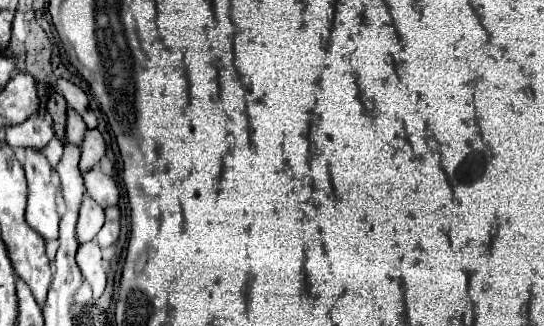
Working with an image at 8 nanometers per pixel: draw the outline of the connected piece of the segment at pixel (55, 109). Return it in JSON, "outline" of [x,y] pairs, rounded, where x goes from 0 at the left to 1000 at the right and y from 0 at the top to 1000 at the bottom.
{"outline":[[[97,267],[90,273],[90,310],[86,310],[86,347],[97,359],[97,390],[101,390],[101,408],[108,420],[119,414],[119,340],[123,340],[123,316],[119,304],[97,279]]]}

